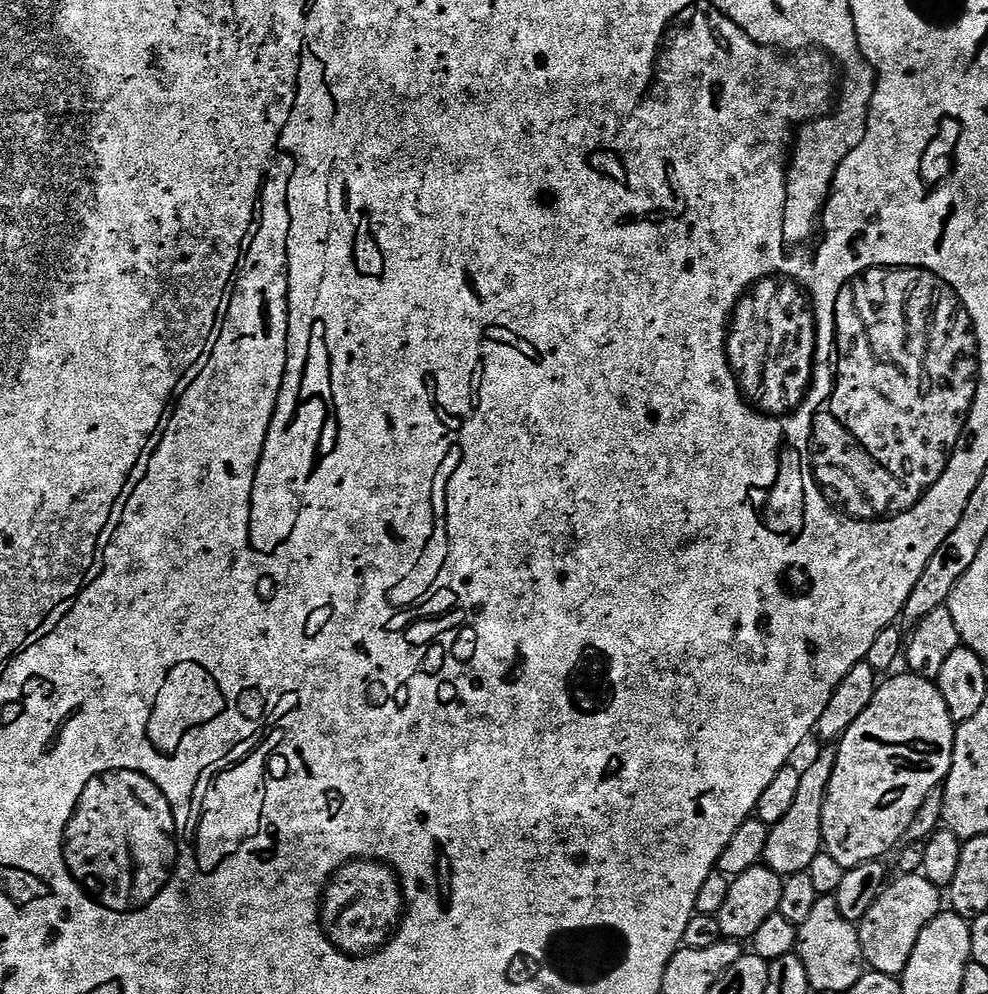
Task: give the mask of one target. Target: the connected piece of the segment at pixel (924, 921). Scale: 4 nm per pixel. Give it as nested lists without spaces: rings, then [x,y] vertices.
[[[900,874],[896,878],[860,919],[858,931],[865,965],[871,971],[900,978],[906,970],[906,962],[910,962],[910,954],[914,954],[914,946],[918,946],[918,934],[922,934],[924,927],[942,911],[942,892],[922,874]]]

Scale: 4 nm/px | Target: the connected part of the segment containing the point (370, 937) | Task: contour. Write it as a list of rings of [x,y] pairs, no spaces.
[[[353,860],[351,864],[343,864],[342,867],[333,874],[327,886],[324,887],[324,895],[320,905],[320,925],[324,927],[324,933],[327,934],[328,941],[330,941],[339,952],[344,952],[348,956],[366,956],[384,947],[384,945],[395,936],[396,929],[400,926],[403,914],[404,893],[400,891],[400,881],[396,879],[395,872],[393,872],[387,864],[377,864],[375,860]]]

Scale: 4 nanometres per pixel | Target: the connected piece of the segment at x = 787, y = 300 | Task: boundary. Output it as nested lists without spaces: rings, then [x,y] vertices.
[[[769,278],[760,280],[748,289],[745,296],[736,302],[732,318],[728,326],[726,337],[726,351],[728,353],[728,364],[732,367],[732,375],[736,377],[736,383],[742,393],[743,399],[751,404],[753,408],[773,417],[783,418],[796,411],[805,403],[804,391],[808,388],[808,383],[812,380],[812,358],[817,355],[816,350],[816,319],[812,311],[810,301],[800,285],[787,278]]]

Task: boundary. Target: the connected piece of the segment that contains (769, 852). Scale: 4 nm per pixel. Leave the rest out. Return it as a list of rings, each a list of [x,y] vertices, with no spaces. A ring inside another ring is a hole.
[[[830,750],[830,752],[822,753],[808,769],[805,767],[800,773],[798,795],[794,798],[794,806],[790,806],[790,811],[786,813],[786,818],[782,818],[782,822],[771,825],[768,829],[763,863],[781,878],[787,878],[799,872],[807,872],[810,862],[814,862],[816,855],[822,851],[824,843],[822,810],[835,765],[836,752]]]

